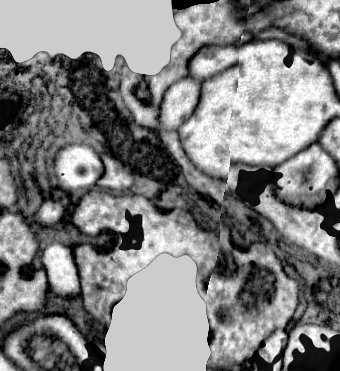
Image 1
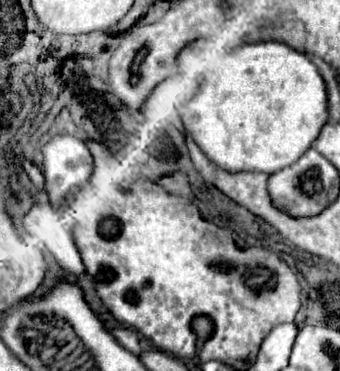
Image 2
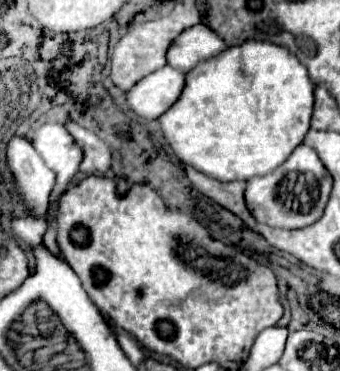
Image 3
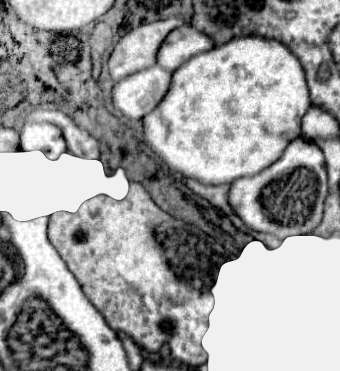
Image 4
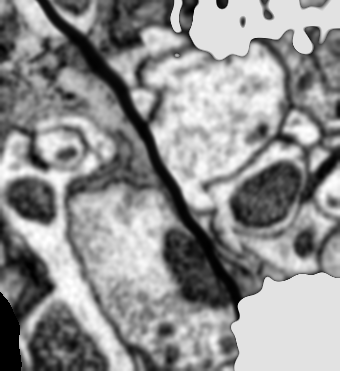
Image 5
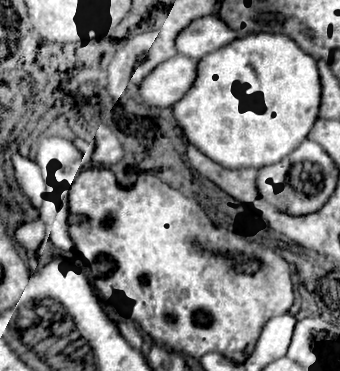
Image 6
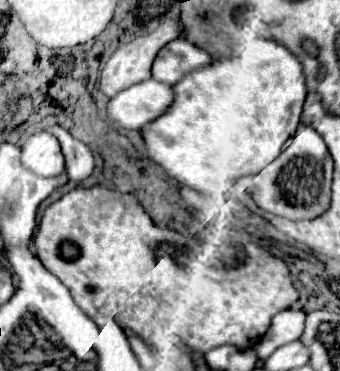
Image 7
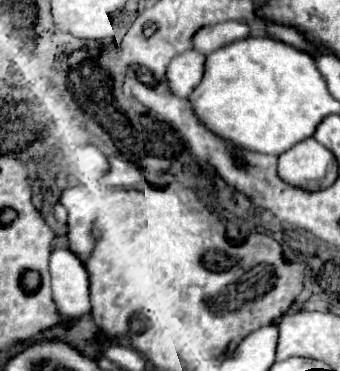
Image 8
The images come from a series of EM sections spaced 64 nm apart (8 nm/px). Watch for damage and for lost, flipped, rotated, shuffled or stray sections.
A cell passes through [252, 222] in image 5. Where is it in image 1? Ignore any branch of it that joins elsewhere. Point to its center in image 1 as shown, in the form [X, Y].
[312, 178]

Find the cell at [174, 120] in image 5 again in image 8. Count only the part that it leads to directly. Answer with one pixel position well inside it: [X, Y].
[263, 93]

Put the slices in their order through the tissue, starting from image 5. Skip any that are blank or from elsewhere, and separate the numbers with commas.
5, 4, 7, 3, 6, 2, 1, 8

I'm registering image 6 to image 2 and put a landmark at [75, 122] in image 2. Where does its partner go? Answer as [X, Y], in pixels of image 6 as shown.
[76, 129]

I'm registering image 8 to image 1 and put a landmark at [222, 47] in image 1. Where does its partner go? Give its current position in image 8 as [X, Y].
[214, 23]

